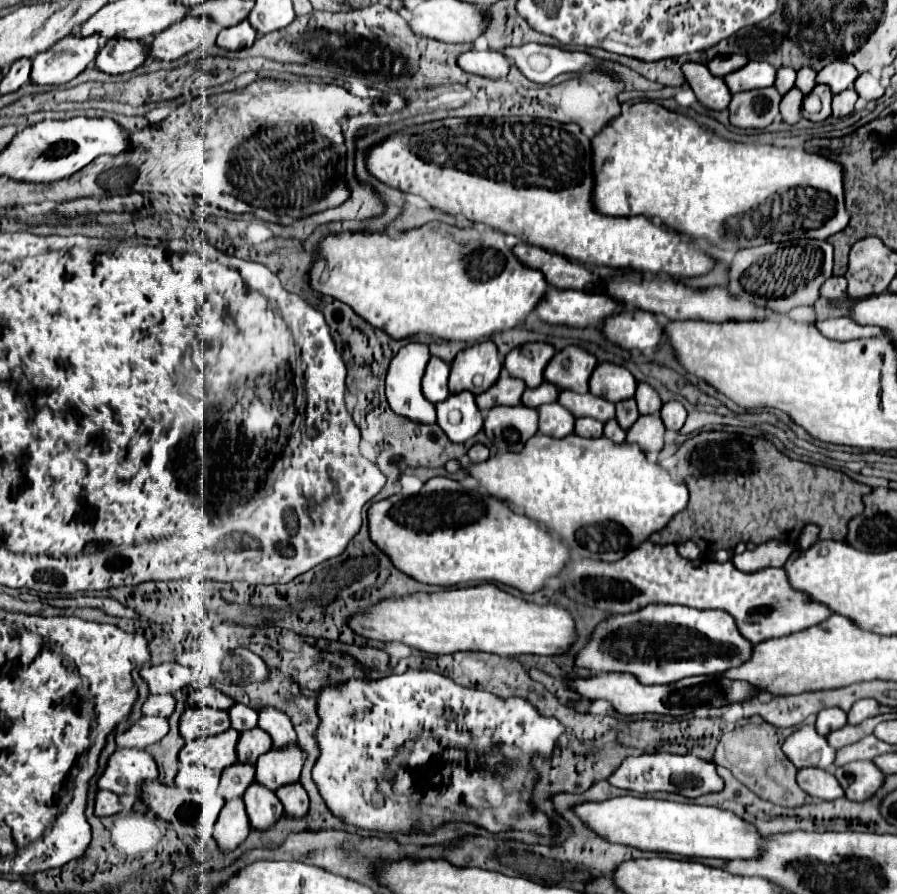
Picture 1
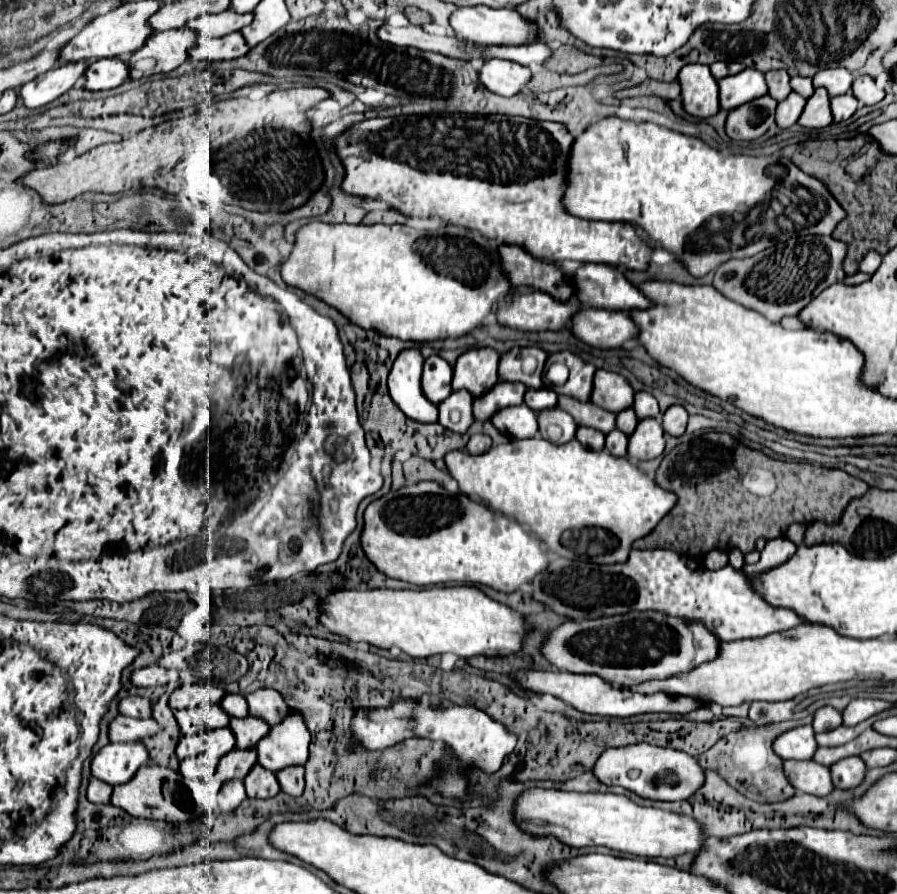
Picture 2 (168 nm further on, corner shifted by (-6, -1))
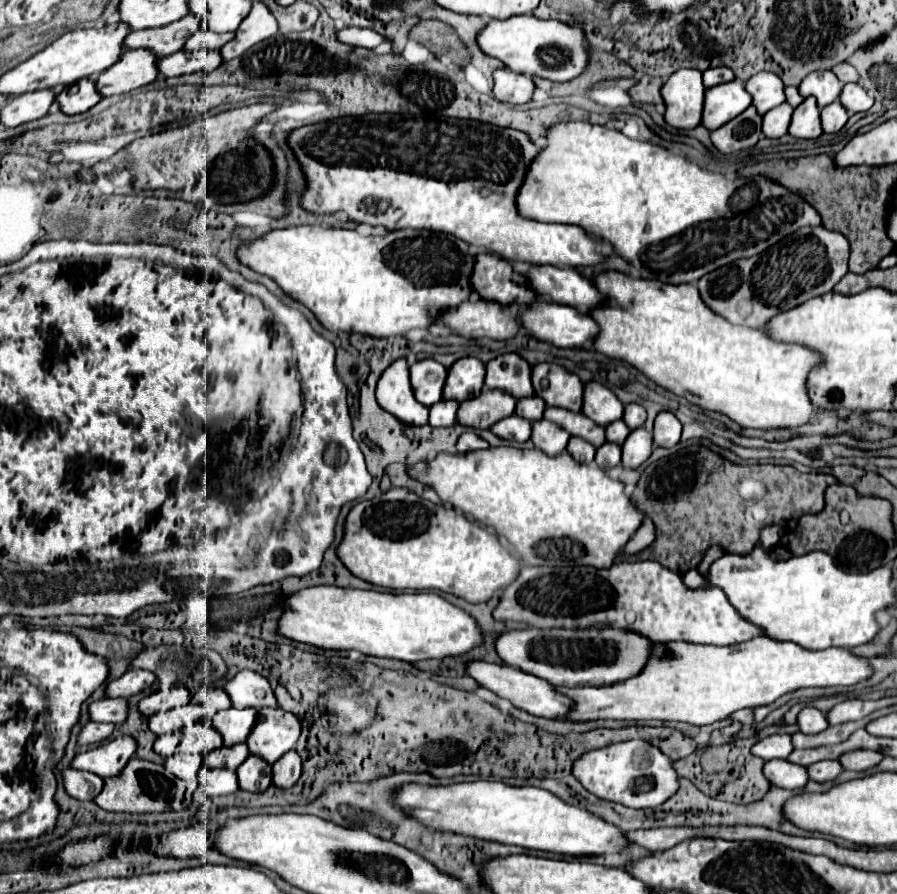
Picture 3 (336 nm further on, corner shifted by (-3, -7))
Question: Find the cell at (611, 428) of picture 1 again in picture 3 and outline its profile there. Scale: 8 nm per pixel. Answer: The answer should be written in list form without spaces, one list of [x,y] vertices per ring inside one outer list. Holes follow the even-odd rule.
[[[605,442],[601,448],[597,448],[595,454],[595,464],[603,470],[611,470],[621,462],[621,448],[617,444]]]

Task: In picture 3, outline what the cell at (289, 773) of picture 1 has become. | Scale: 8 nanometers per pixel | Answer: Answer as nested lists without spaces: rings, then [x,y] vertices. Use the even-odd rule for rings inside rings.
[[[261,708],[257,712],[257,724],[247,736],[249,752],[261,756],[265,762],[273,764],[285,752],[295,748],[301,734],[301,722],[295,714],[281,708]]]

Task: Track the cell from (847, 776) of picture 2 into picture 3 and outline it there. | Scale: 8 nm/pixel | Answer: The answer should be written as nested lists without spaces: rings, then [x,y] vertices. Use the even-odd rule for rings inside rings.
[[[825,760],[825,762],[817,762],[817,764],[809,764],[807,766],[807,772],[809,772],[809,778],[815,780],[815,782],[827,782],[827,780],[833,780],[837,778],[837,774],[841,772],[841,764],[837,760]]]

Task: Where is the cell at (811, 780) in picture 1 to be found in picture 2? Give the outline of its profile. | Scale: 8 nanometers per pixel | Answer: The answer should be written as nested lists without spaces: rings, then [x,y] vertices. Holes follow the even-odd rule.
[[[784,760],[784,772],[790,784],[804,794],[814,796],[828,796],[832,786],[832,774],[828,766],[816,764],[816,762],[798,762],[798,760]]]

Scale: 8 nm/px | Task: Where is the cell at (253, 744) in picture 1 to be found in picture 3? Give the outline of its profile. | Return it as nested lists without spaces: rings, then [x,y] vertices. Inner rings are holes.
[[[229,708],[229,710],[217,712],[213,716],[213,724],[223,736],[223,744],[233,746],[233,744],[247,740],[249,732],[253,730],[255,716],[257,716],[255,708],[243,708],[243,710]]]

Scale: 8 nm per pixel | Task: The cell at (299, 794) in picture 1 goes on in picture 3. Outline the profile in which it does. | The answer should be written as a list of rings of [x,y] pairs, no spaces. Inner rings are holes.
[[[287,752],[287,756],[281,756],[277,764],[273,764],[273,784],[279,788],[293,786],[301,776],[301,758],[299,754]]]

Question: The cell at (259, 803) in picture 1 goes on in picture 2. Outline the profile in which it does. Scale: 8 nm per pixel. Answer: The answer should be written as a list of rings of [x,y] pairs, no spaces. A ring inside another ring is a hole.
[[[258,764],[244,778],[244,786],[246,786],[248,798],[262,798],[264,800],[264,798],[274,798],[280,792],[280,784],[278,784],[276,776]]]

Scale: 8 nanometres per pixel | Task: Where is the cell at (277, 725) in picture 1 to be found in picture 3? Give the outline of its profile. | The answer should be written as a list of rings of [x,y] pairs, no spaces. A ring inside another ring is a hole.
[[[241,670],[233,678],[227,678],[225,692],[233,704],[233,708],[277,708],[275,694],[265,676],[253,670]]]

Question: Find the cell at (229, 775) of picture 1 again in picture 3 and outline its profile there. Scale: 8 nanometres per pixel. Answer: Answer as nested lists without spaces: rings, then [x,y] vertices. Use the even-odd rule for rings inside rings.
[[[235,744],[233,748],[229,746],[221,746],[213,752],[209,752],[205,756],[205,764],[209,768],[229,768],[229,770],[237,770],[239,764],[243,764],[243,760],[249,756],[249,748],[245,744]]]

